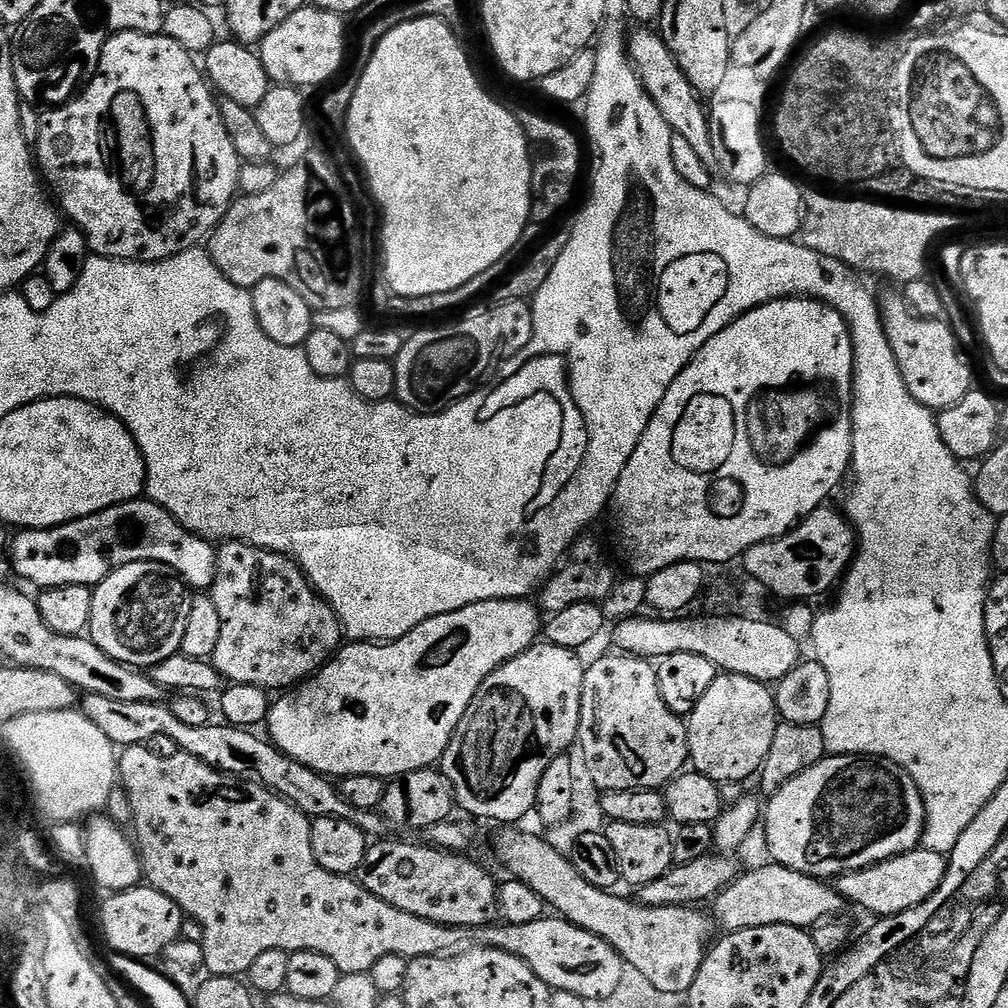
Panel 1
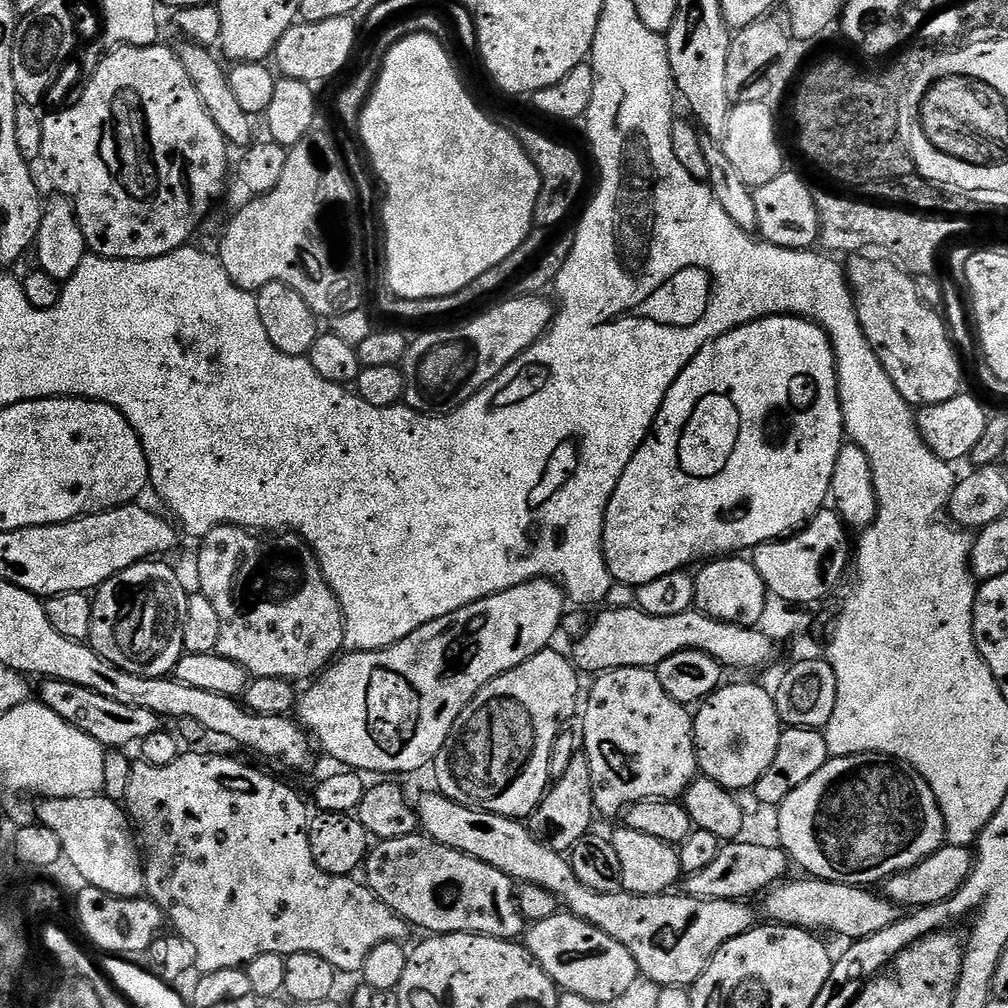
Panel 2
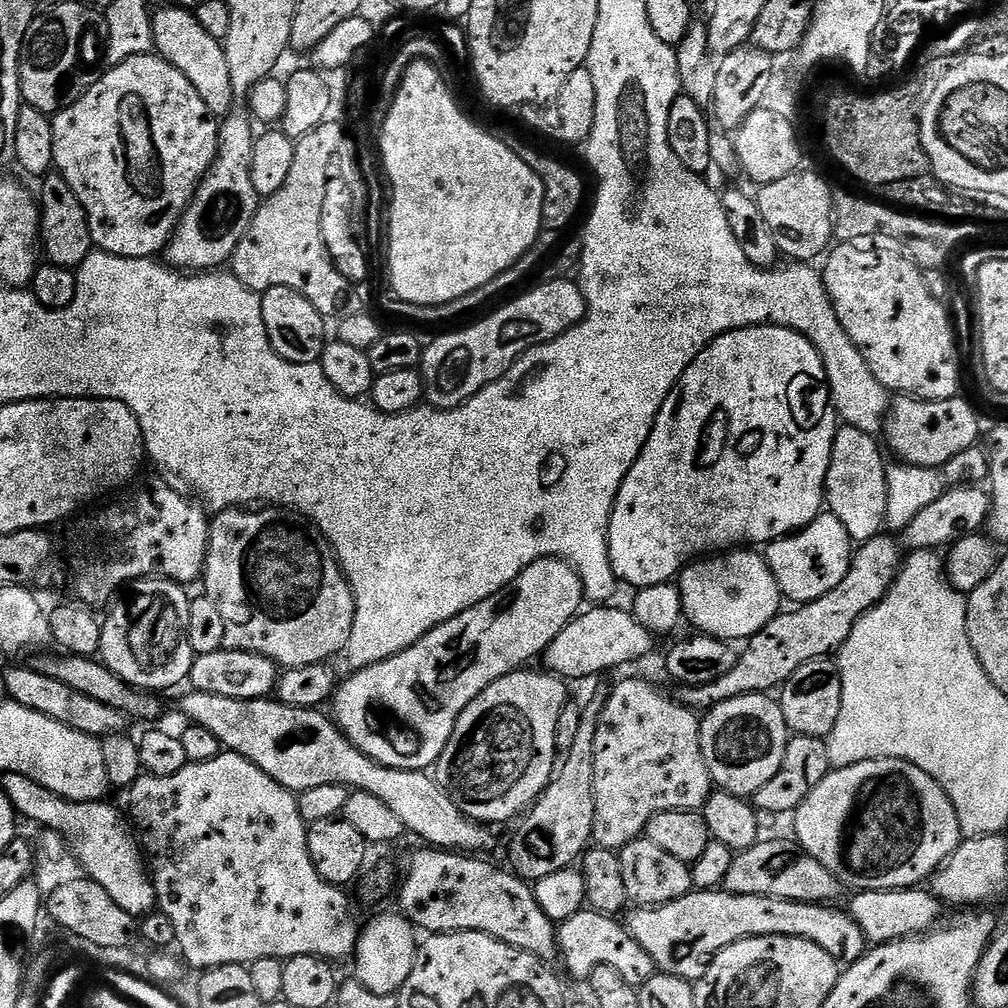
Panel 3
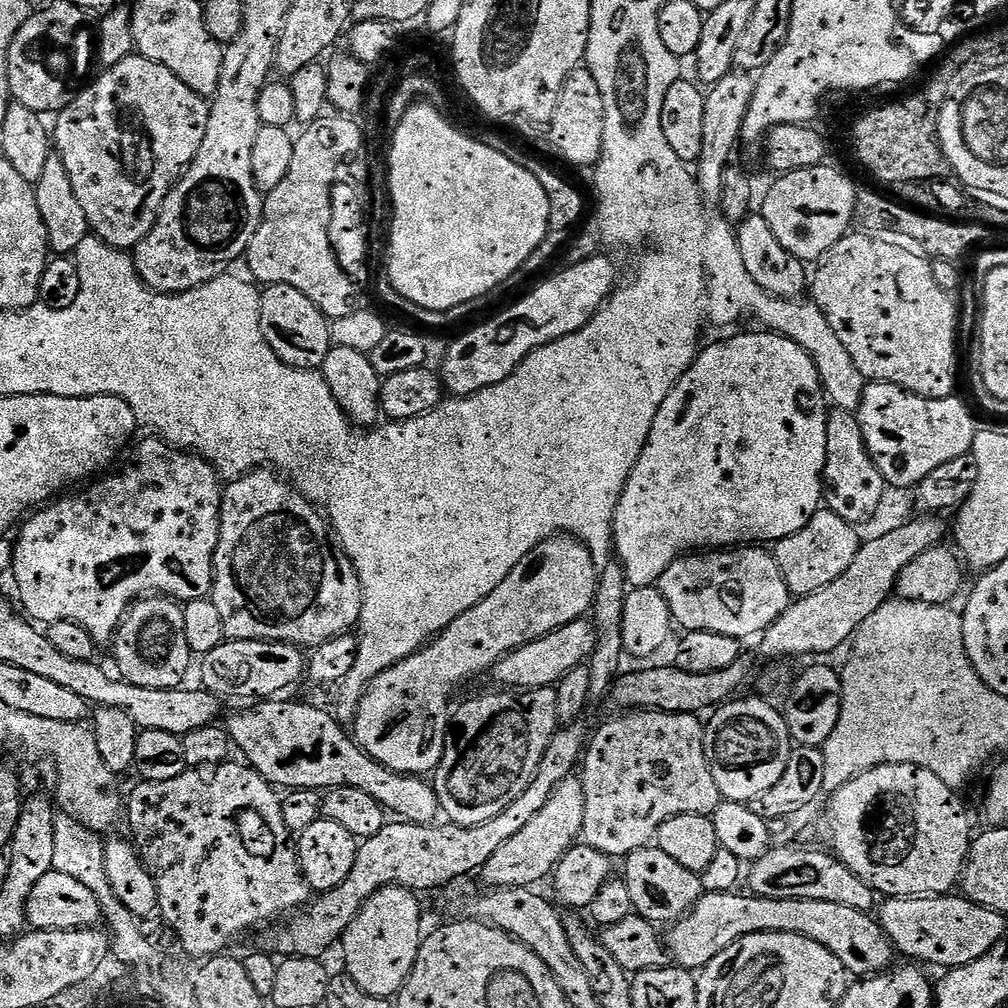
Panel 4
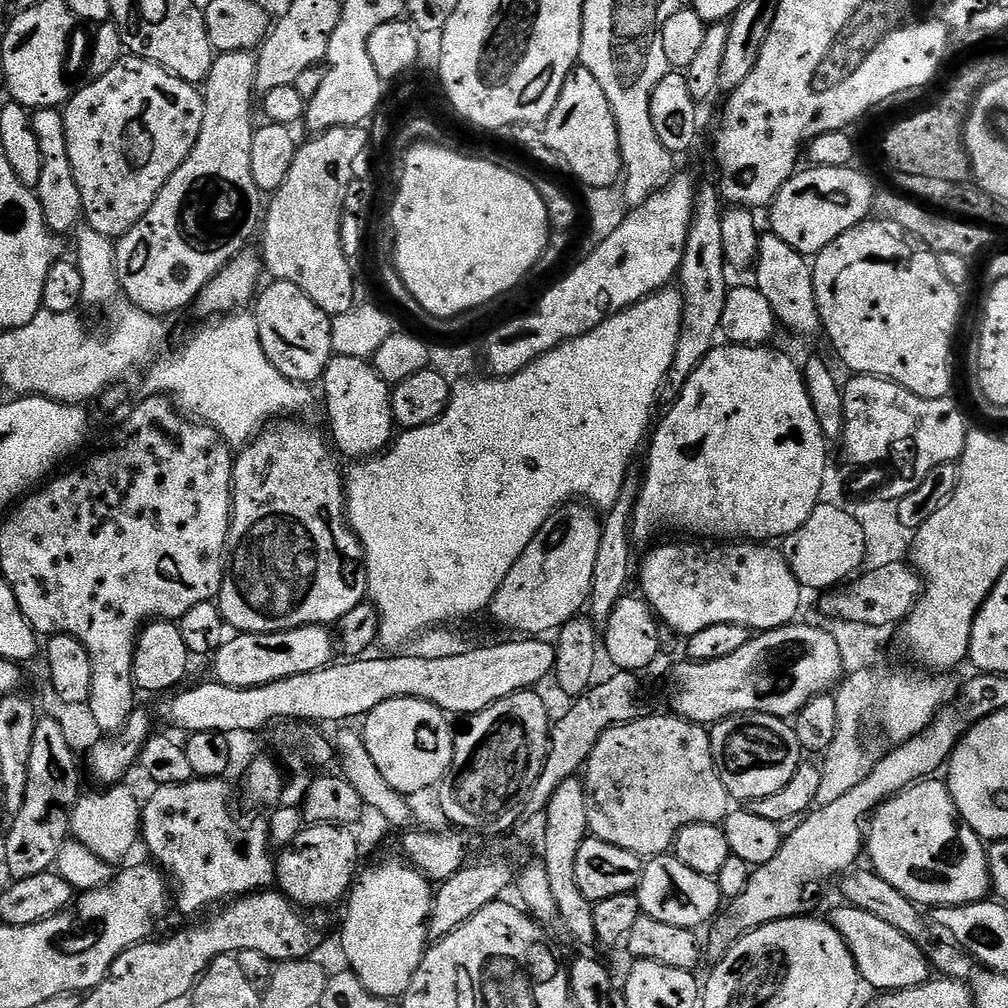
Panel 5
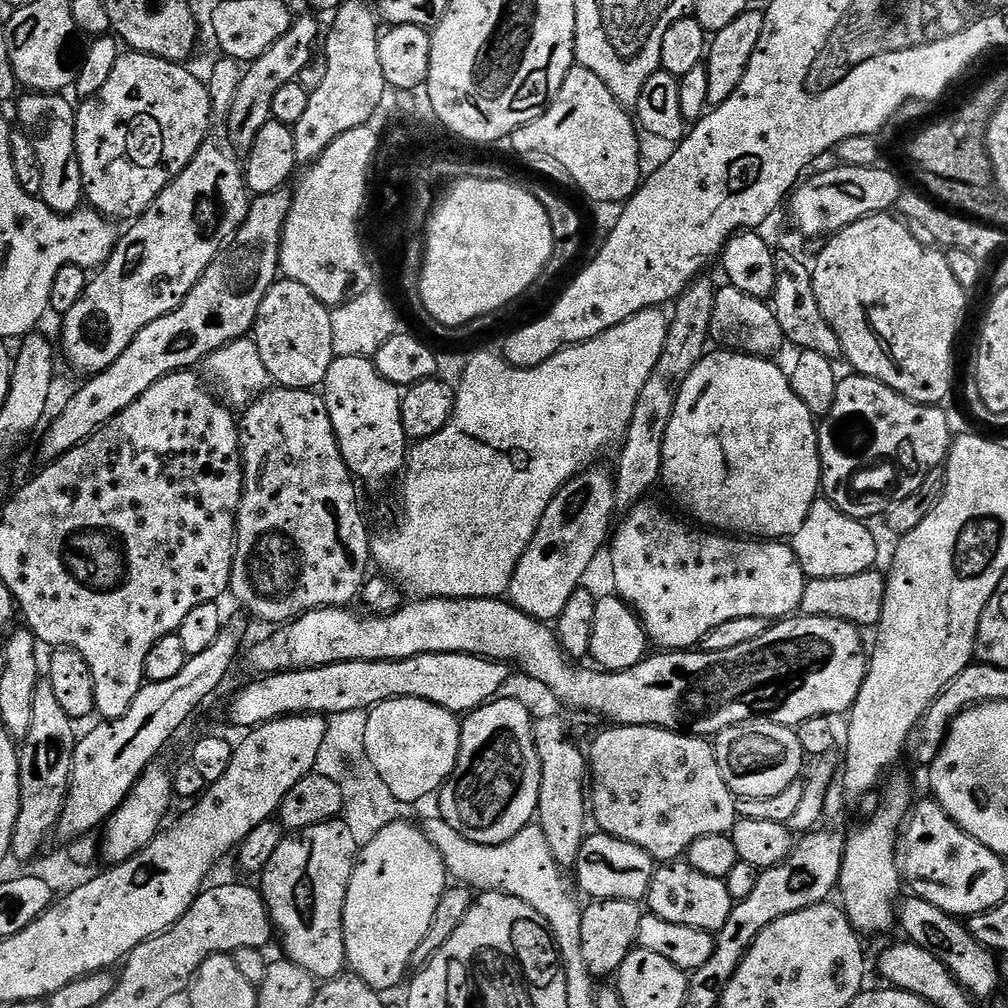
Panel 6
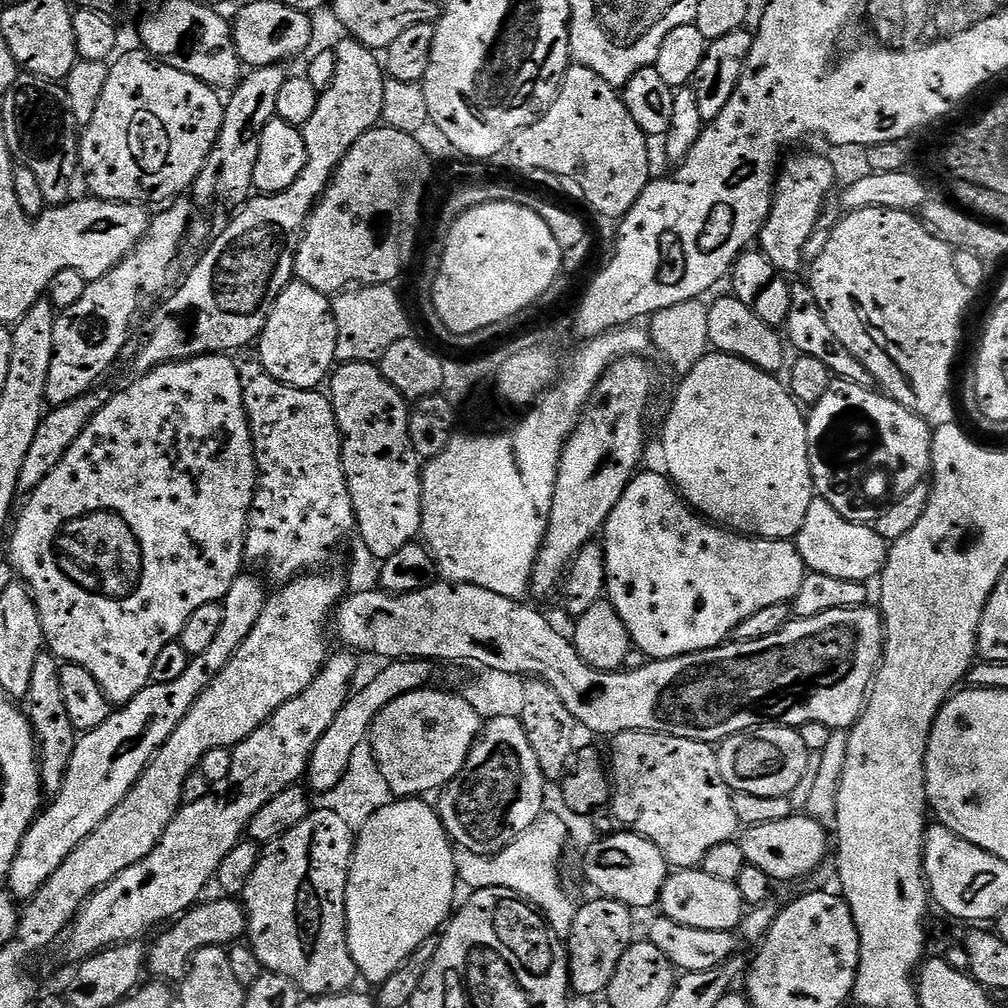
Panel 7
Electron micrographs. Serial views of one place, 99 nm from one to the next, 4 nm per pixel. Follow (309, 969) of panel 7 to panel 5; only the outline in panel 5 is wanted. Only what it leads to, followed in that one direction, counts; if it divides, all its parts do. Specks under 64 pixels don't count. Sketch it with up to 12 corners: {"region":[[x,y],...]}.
{"region":[[314,824],[276,860],[304,910],[349,895],[362,855],[353,829]]}

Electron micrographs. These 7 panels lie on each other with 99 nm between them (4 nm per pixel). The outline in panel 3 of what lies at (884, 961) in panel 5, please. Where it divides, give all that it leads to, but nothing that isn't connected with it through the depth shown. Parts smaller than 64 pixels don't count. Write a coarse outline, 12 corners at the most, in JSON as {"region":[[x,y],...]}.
{"region":[[693,890],[636,906],[628,933],[689,982],[751,936],[797,936],[837,962],[866,951],[827,903]]}

